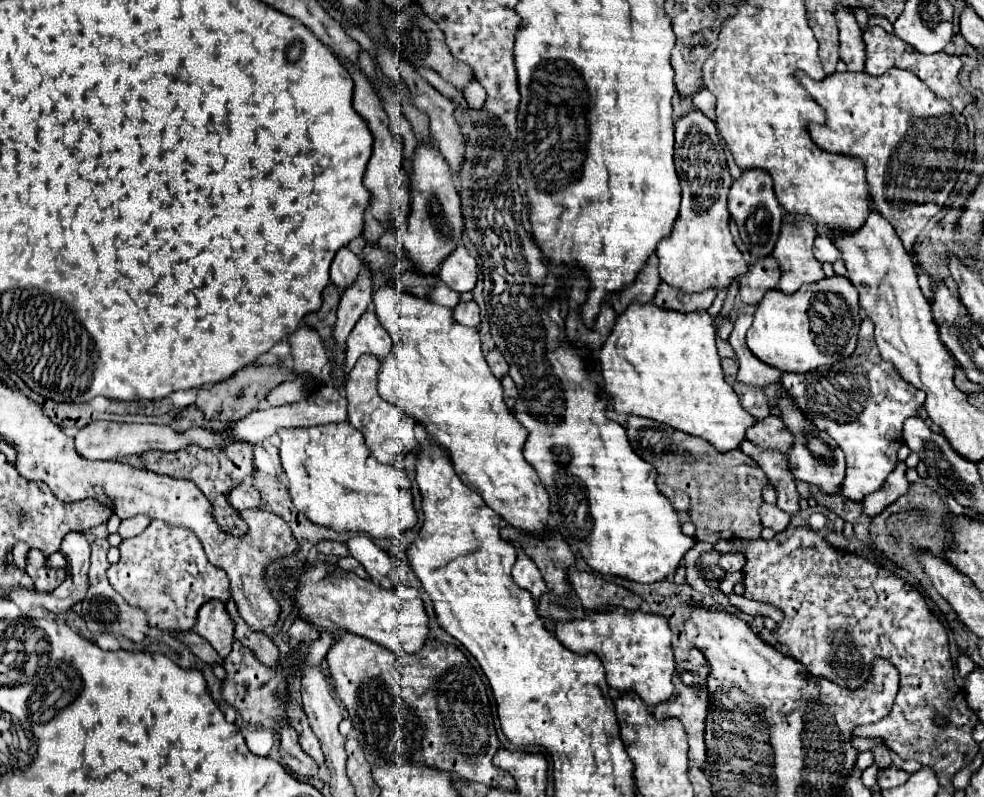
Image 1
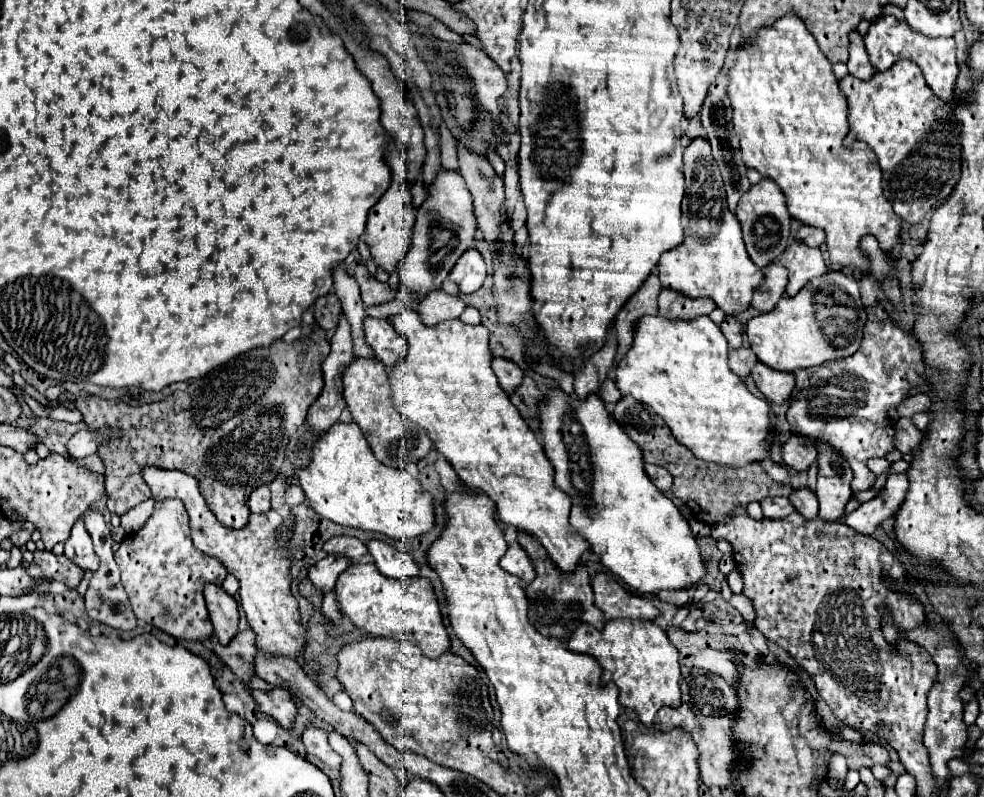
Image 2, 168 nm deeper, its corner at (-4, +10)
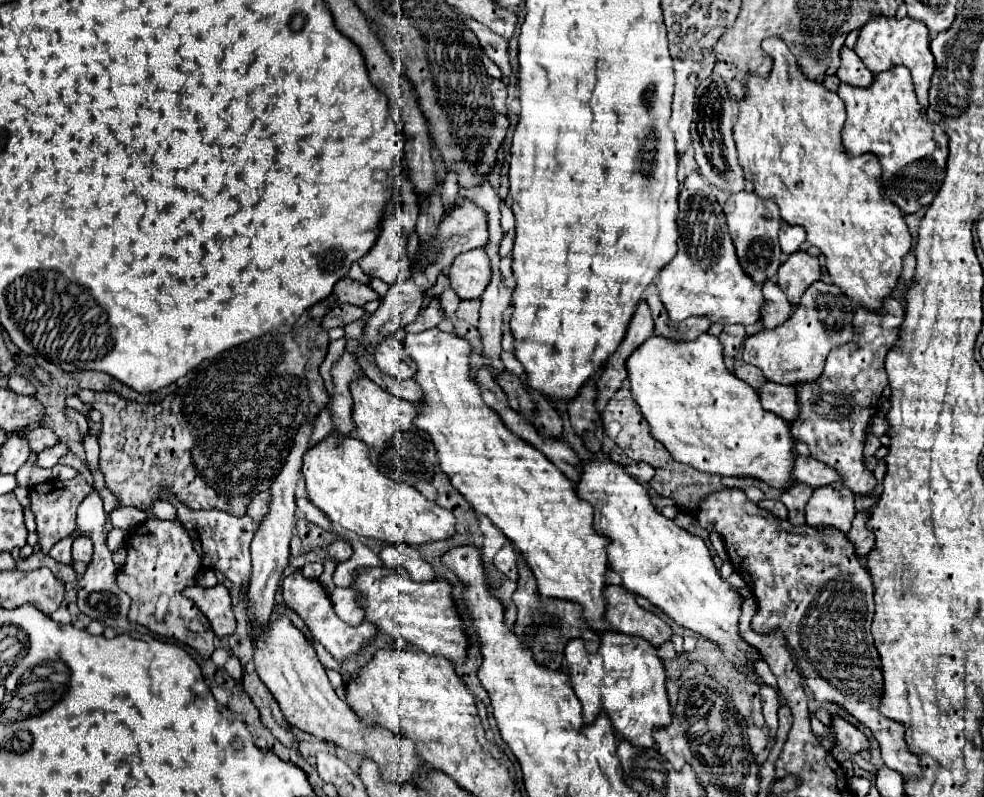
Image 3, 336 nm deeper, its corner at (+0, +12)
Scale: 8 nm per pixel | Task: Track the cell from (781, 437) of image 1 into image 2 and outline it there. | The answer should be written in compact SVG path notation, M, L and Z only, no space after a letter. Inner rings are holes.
M791 433L789 439L781 445L783 461L795 469L809 469L815 461L815 447L805 437L799 437L797 433Z

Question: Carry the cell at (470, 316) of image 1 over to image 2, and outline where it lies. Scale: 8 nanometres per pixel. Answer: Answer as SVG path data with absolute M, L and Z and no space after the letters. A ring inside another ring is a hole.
M437 289L435 293L429 293L417 305L417 311L423 315L425 323L429 323L429 325L435 325L437 321L443 321L443 319L455 319L465 309L467 309L467 303L461 297L449 295L443 289Z

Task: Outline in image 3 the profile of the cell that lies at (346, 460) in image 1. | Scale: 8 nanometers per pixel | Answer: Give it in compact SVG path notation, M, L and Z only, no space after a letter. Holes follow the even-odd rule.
M325 437L325 441L305 453L301 471L307 479L309 499L333 523L361 537L385 543L423 545L449 539L457 533L451 511L427 501L415 487L381 475L369 461L369 447L359 439L347 437L337 443L333 437Z

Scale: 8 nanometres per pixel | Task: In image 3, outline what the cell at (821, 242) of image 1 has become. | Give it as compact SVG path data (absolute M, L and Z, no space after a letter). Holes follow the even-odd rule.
M781 223L781 229L779 229L779 247L783 253L791 255L795 251L799 251L805 243L805 229L803 227L797 227L797 225L787 225L787 223Z

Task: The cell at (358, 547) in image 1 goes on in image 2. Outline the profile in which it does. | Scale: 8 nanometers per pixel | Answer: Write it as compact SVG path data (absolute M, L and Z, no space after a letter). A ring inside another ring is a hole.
M371 539L365 545L367 545L369 555L373 557L377 569L383 575L395 577L395 579L407 579L407 577L417 577L419 575L419 567L411 559L409 553L403 553L403 551L387 545L381 539Z

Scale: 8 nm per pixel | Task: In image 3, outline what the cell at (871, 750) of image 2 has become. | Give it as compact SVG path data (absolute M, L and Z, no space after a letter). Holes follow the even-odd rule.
M831 715L831 729L835 731L835 737L837 737L837 745L833 749L833 755L837 761L845 761L851 755L869 749L869 741L863 735L863 731L859 731L839 715Z

